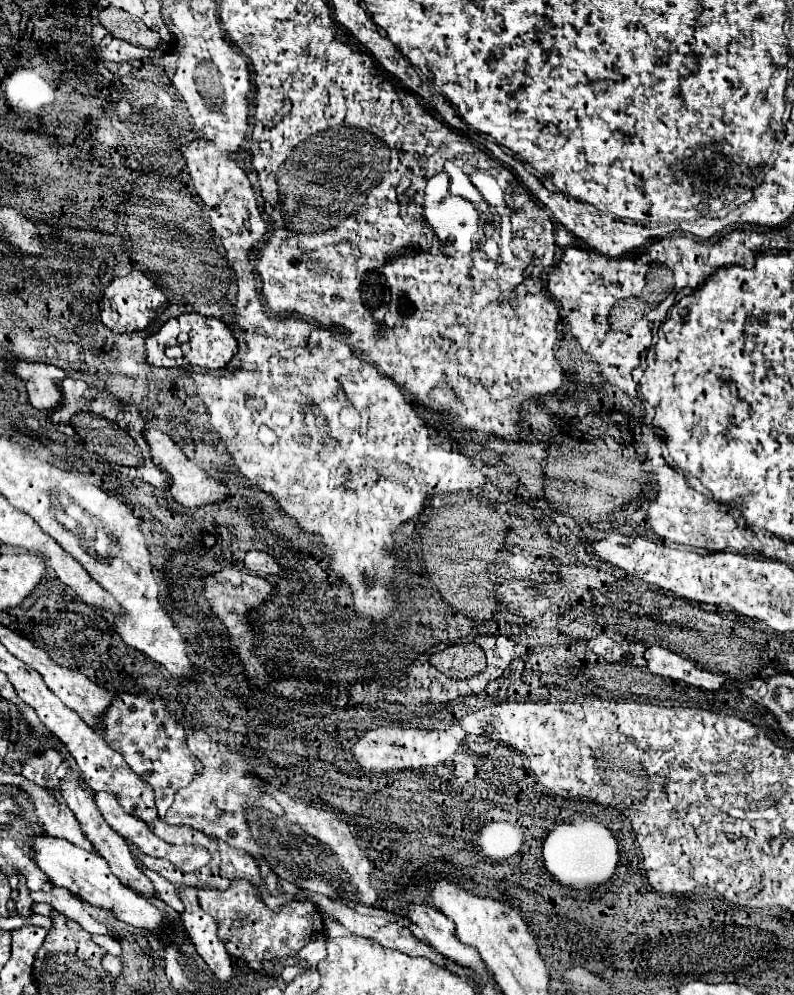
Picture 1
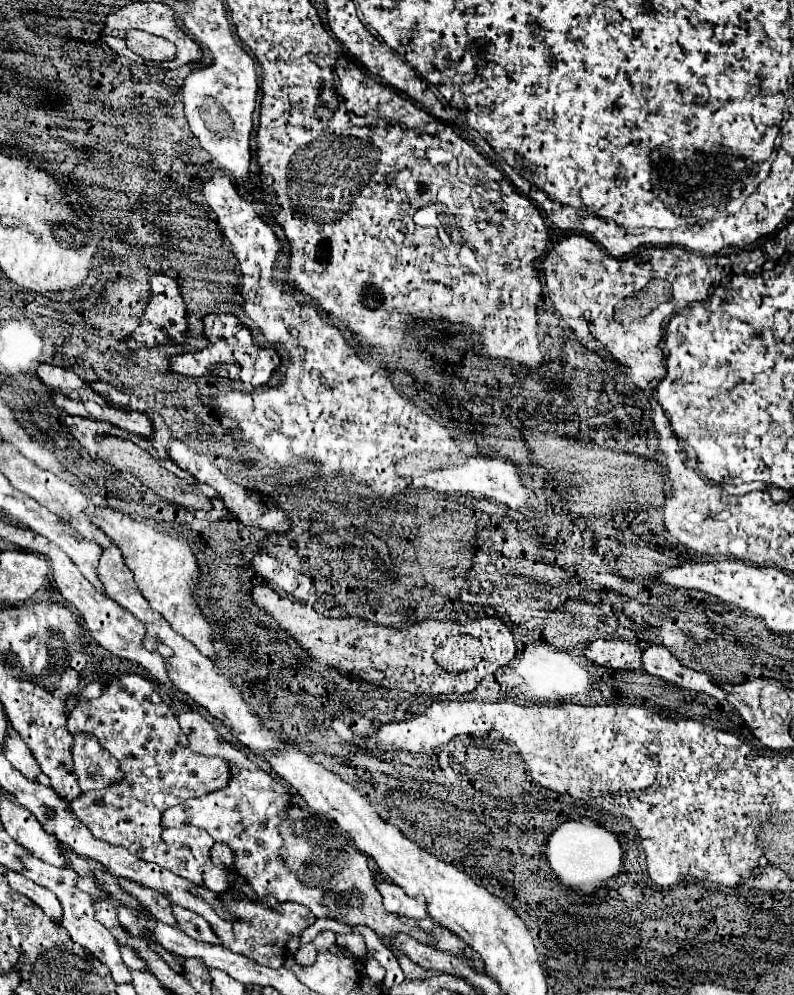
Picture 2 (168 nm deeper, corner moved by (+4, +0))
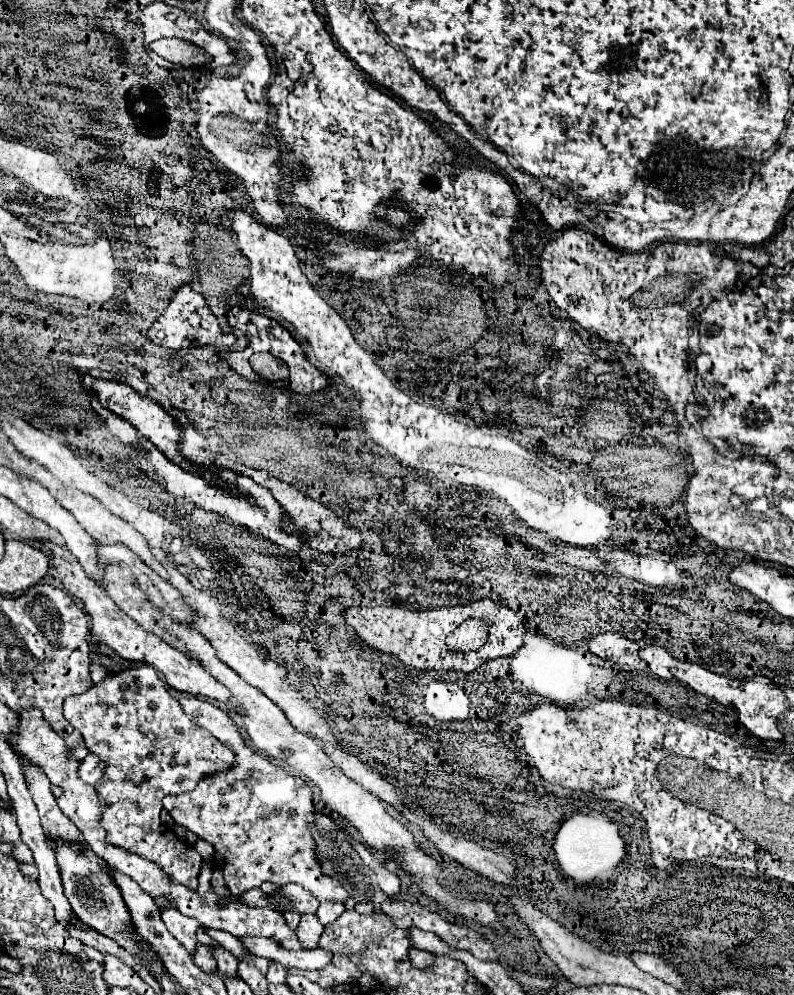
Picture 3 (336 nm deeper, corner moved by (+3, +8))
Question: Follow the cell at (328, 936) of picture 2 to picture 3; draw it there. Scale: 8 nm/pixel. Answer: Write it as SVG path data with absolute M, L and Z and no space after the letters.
M323 902L323 904L319 904L317 918L319 918L319 922L323 926L331 926L331 922L335 922L343 912L345 912L343 904L339 904L339 902Z

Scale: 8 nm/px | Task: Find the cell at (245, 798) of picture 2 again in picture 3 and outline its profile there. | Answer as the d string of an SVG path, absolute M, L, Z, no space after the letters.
M181 698L183 712L235 752L233 768L225 774L203 778L193 792L165 796L163 808L175 824L189 828L215 848L211 888L227 900L237 900L241 892L259 888L263 882L285 886L295 882L309 890L319 902L345 902L349 894L343 886L321 872L317 846L309 834L313 818L313 790L309 782L269 762L267 756L247 746L239 726L225 710L201 698Z

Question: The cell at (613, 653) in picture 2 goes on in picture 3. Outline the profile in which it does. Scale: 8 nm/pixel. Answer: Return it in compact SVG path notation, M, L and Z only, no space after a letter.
M607 632L607 634L595 636L589 642L589 650L595 656L599 656L603 660L611 660L613 664L619 664L619 666L635 668L635 664L637 664L637 670L643 670L647 666L637 654L639 644L617 632Z

